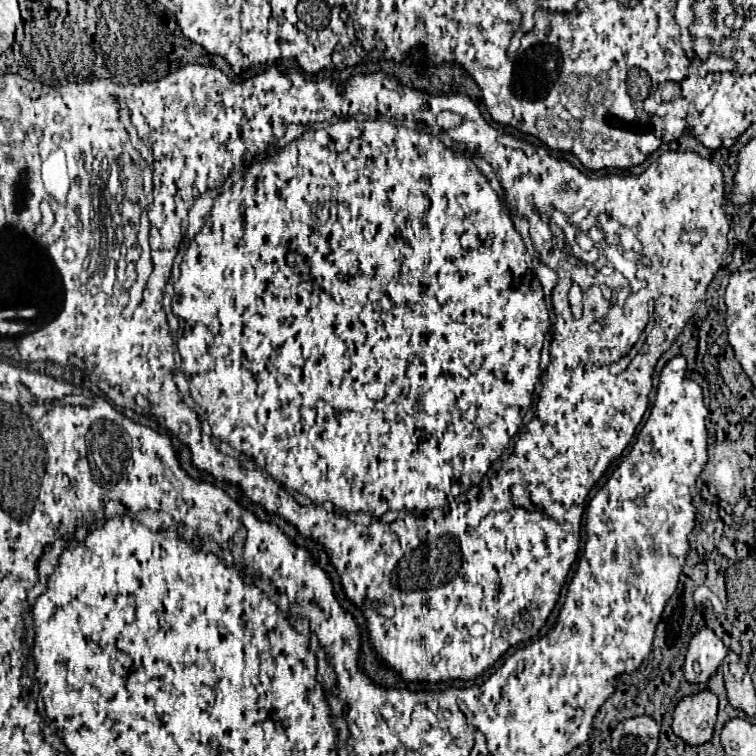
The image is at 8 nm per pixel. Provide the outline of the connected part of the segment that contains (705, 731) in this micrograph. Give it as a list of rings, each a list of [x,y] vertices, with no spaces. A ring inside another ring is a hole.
[[[710,690],[686,696],[674,710],[674,734],[688,746],[706,744],[712,738],[718,716],[718,698]]]

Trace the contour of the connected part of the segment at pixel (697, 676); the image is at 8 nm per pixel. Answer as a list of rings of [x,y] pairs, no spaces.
[[[700,628],[688,644],[688,654],[684,664],[686,682],[706,684],[718,672],[726,654],[728,648],[716,634],[710,628]]]

